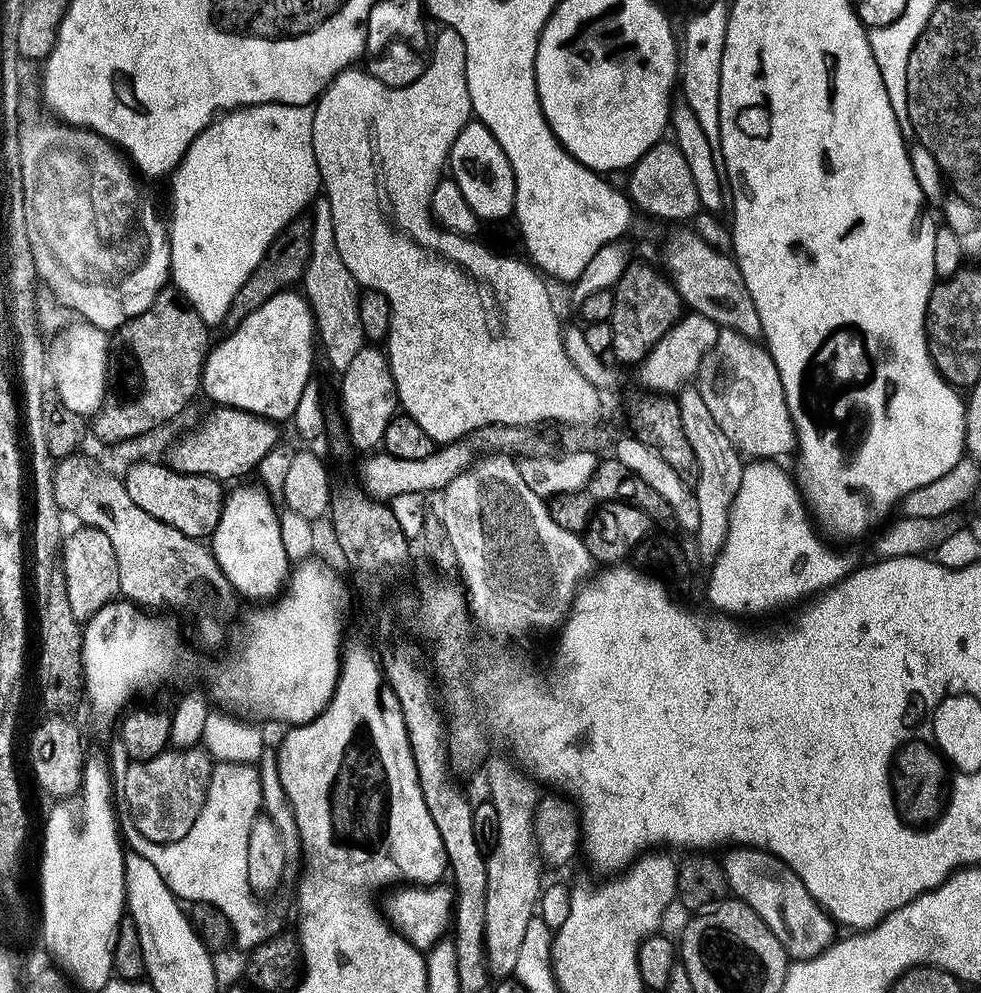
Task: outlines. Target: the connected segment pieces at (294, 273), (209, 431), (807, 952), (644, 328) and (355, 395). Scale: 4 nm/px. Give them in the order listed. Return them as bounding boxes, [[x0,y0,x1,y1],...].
[[223,218,312,329],[166,406,280,482],[722,846,834,961],[610,270,682,365],[339,346,398,454]]

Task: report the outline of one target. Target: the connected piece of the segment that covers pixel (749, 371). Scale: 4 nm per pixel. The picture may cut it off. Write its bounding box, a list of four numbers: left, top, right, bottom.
[698,331,796,460]

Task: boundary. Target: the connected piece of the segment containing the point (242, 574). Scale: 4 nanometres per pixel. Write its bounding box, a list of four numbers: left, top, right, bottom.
[210,488,290,602]

